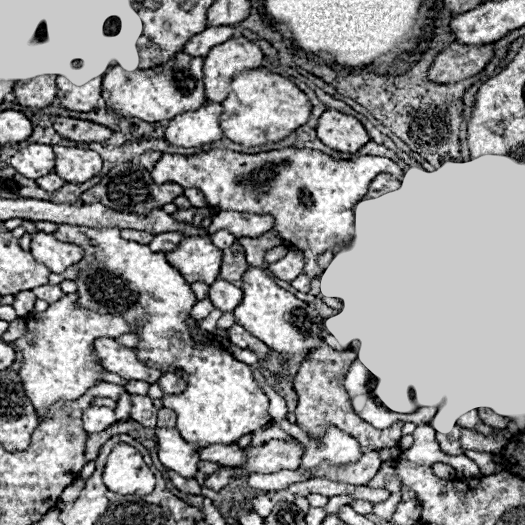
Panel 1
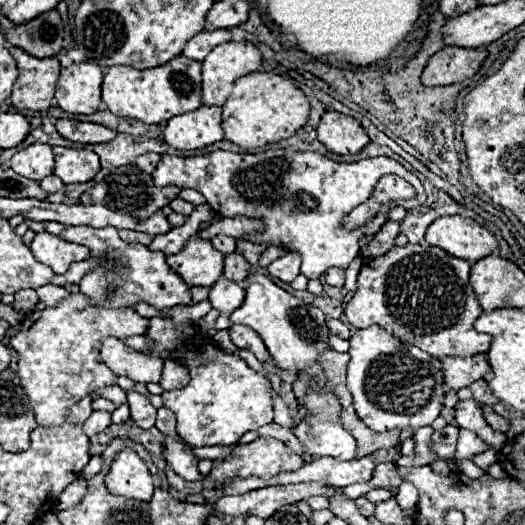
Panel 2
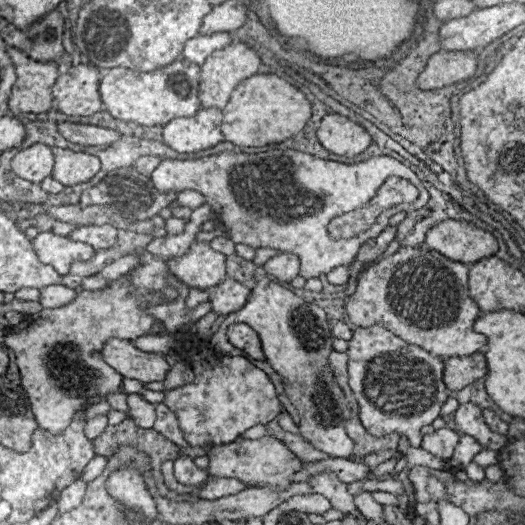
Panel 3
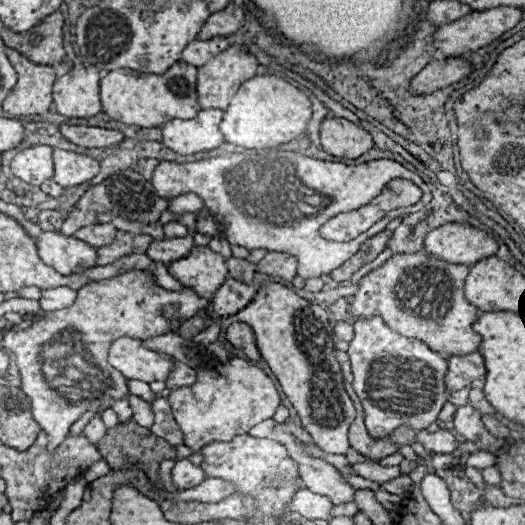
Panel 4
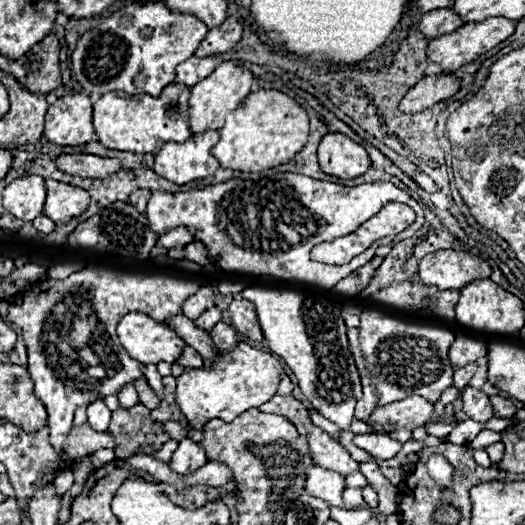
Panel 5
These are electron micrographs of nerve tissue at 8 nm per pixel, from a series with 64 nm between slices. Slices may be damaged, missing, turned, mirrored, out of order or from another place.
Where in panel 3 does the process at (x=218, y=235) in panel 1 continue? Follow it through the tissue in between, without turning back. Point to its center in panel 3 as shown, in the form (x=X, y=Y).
(x=227, y=246)

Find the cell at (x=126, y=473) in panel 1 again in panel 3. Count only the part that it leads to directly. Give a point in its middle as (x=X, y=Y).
(x=127, y=484)

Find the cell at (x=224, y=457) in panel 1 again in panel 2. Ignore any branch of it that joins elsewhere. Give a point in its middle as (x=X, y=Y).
(x=208, y=453)

